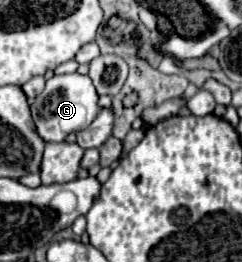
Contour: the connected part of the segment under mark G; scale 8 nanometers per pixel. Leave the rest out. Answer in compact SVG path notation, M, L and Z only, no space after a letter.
M78 72L64 74L64 76L52 76L46 82L44 92L30 106L30 110L32 110L36 130L46 142L64 142L64 138L68 134L88 128L92 124L94 116L98 116L98 112L100 112L98 92L96 92L92 80Z

